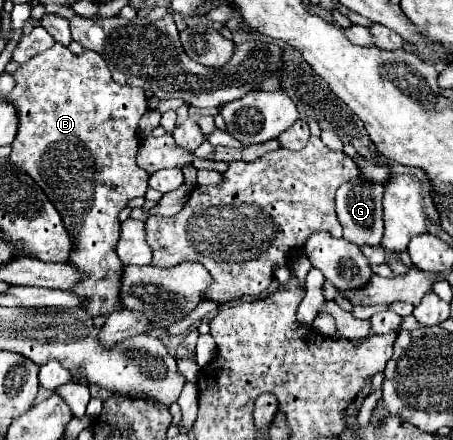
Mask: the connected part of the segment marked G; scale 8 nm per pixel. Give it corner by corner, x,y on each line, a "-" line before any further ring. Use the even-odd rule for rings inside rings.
343,183
337,189
337,217
343,227
343,237
357,245
379,245
383,237
383,211
381,199
385,193
383,183

